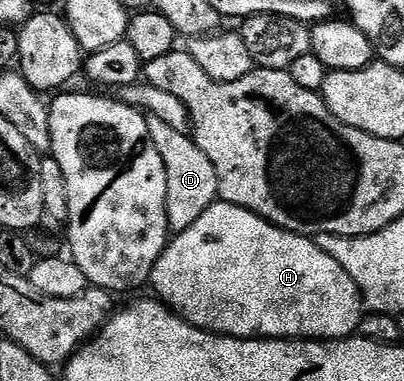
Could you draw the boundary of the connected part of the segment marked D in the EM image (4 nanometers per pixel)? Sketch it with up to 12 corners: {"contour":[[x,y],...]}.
{"contour":[[149,117],[168,174],[171,233],[219,199],[216,166],[193,135]]}

